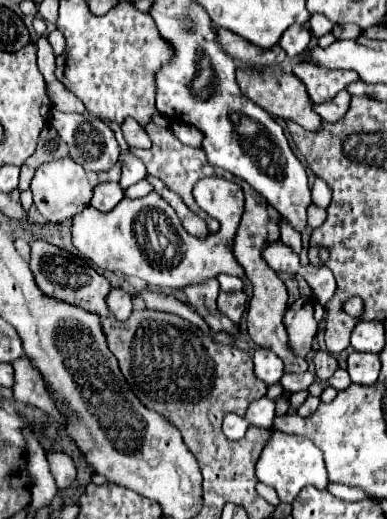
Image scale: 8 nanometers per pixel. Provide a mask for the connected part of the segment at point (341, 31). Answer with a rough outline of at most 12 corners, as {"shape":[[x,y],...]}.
{"shape":[[335,25],[332,33],[336,39],[359,38],[362,31],[358,25]]}

